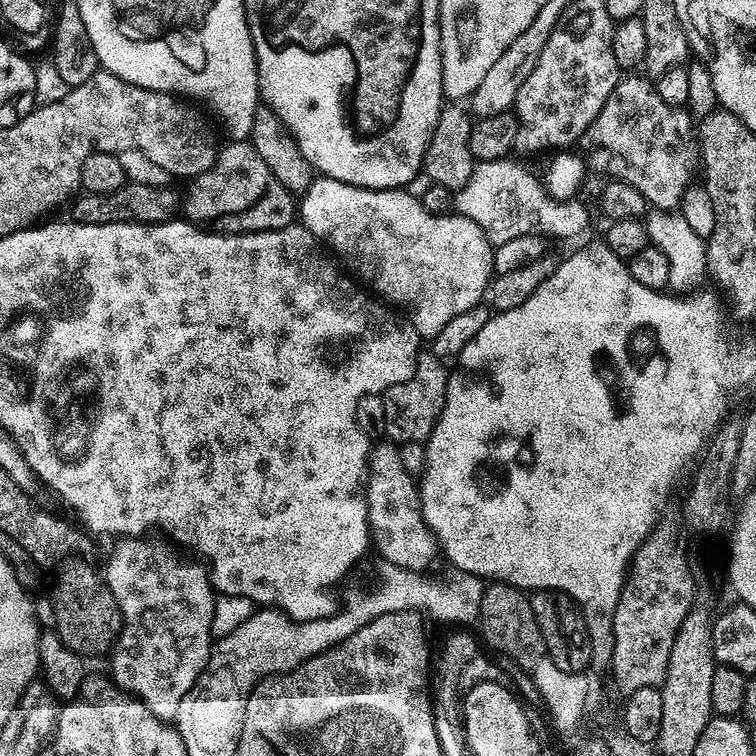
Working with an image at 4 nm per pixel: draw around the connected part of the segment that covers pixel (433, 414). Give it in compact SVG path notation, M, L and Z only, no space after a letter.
M421 351L416 357L416 369L406 382L398 382L382 393L384 398L384 436L397 445L406 442L427 441L442 414L442 406L448 389L450 375L445 361L432 355L431 351Z

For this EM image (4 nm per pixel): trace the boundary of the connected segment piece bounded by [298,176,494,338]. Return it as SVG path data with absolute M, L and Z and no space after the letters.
M320 176L313 179L311 186L299 197L298 220L317 240L329 249L332 247L338 255L344 256L345 262L356 268L355 275L361 281L364 279L363 283L377 297L383 298L389 305L397 304L398 307L405 308L408 311L405 312L406 319L412 323L421 338L436 336L438 330L442 330L442 326L450 322L450 318L481 303L494 275L494 248L475 222L459 214L430 214L419 195L411 196L408 190L359 188L353 184L338 182L329 176Z

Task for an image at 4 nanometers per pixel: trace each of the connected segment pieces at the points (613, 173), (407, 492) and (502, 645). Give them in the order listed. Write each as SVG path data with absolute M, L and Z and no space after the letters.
M640 74L625 75L606 98L606 106L588 127L587 135L592 136L592 144L604 151L604 164L609 177L630 183L645 196L647 203L656 210L672 210L679 205L685 188L693 183L692 175L698 172L698 136L694 131L694 120L684 108L666 106L658 98L656 85L651 79Z
M376 442L368 453L366 487L362 492L368 500L368 527L370 540L380 560L406 570L424 572L438 556L436 535L428 529L420 513L420 489L417 477L406 474L400 449L392 442Z
M492 582L487 585L482 594L480 619L478 621L479 635L484 635L483 643L501 652L508 660L513 660L518 667L530 670L538 666L546 658L546 649L542 630L538 630L538 622L534 618L531 599L521 589L512 584Z

